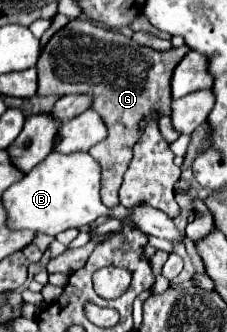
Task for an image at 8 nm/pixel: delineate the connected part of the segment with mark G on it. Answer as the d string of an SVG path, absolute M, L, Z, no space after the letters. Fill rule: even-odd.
M72 19L66 27L62 27L44 47L38 59L38 95L72 95L72 93L88 93L94 97L92 109L98 111L108 127L108 137L94 145L90 149L90 155L100 163L102 167L102 189L100 197L106 207L116 207L118 205L118 183L122 183L122 175L126 173L126 167L130 163L130 151L134 143L138 141L138 135L142 135L142 127L146 127L146 119L150 115L170 115L170 103L172 103L172 93L170 93L170 81L174 67L182 61L182 57L190 51L188 45L182 47L172 47L168 51L154 51L150 47L144 47L140 43L134 43L130 37L106 29L90 19Z

